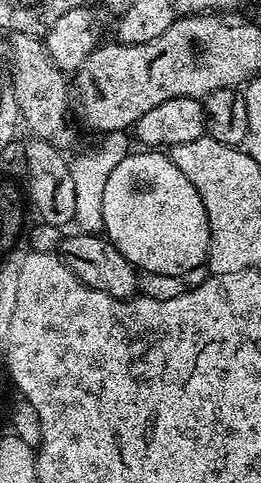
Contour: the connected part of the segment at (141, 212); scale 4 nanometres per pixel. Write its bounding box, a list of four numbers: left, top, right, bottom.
[103,152,209,277]

